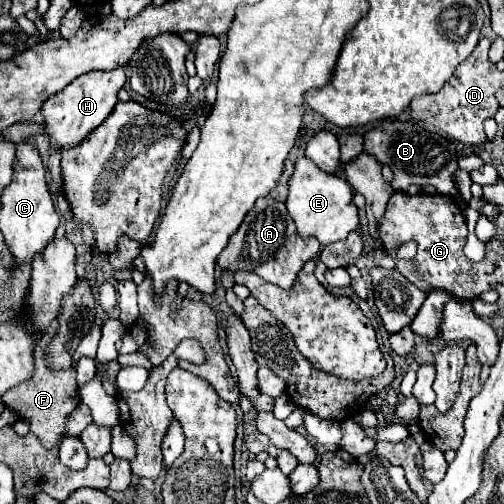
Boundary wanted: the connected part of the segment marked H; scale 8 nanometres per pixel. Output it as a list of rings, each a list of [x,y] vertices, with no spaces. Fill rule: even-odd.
[[[117,67],[113,71],[89,71],[87,75],[79,75],[75,83],[69,83],[63,91],[51,95],[43,109],[43,125],[47,129],[47,135],[51,137],[53,149],[69,149],[81,143],[95,127],[99,127],[109,113],[113,111],[117,103],[117,93],[125,85],[127,75],[125,67]]]

